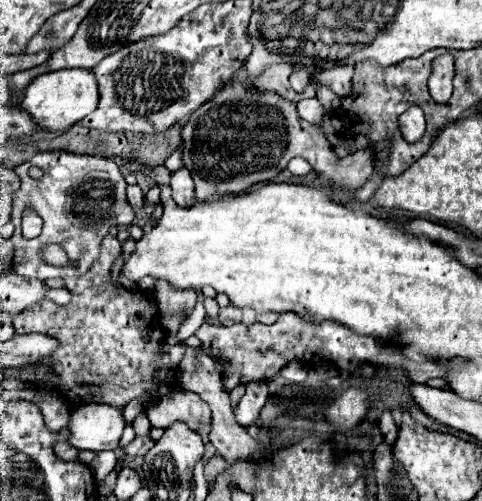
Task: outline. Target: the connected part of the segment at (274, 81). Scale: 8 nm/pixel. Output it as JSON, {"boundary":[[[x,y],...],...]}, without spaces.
{"boundary":[[[288,64],[270,66],[264,74],[260,74],[260,80],[256,80],[258,90],[260,92],[276,92],[284,100],[290,100],[290,102],[300,102],[304,98],[316,96],[316,88],[320,87],[318,86],[318,78],[314,78],[304,92],[294,92],[288,82],[288,76],[292,74],[292,70],[294,68]]]}

